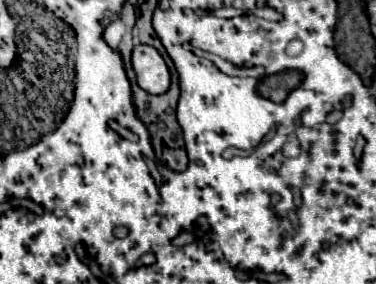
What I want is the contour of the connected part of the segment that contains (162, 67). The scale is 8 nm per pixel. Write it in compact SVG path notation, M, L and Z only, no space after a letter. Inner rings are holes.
M136 45L132 51L132 65L138 77L138 85L152 93L162 95L170 89L170 69L164 57L150 45Z

